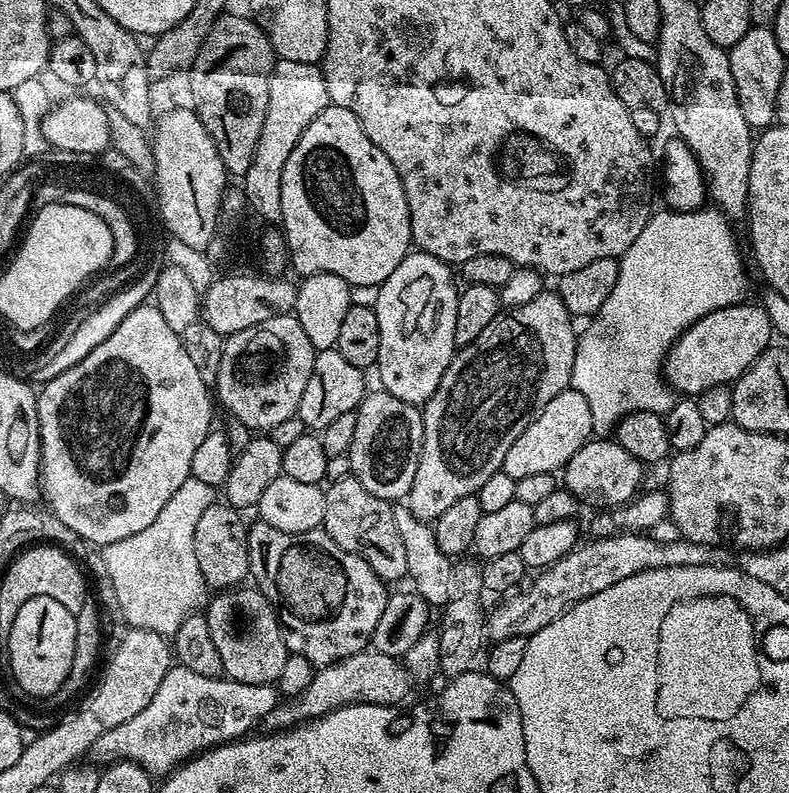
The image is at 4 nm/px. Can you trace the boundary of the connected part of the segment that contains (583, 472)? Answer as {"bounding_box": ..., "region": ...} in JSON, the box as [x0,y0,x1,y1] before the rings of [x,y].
{"bounding_box":[562,438,645,508],"region":[[[593,438],[583,444],[578,454],[574,454],[574,458],[570,458],[570,462],[564,465],[562,484],[583,503],[585,500],[588,504],[605,504],[612,508],[615,504],[626,503],[628,499],[631,501],[641,491],[640,483],[644,480],[644,472],[645,465],[638,458],[634,458],[630,450],[622,450],[622,446],[615,439]]]}

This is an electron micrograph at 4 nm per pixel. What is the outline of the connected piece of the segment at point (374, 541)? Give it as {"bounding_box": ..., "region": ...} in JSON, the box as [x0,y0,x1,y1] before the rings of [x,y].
{"bounding_box":[322,475,408,582],"region":[[[353,475],[346,478],[338,478],[331,481],[324,488],[324,497],[326,498],[326,514],[322,530],[342,546],[342,550],[350,550],[358,554],[378,574],[381,580],[391,582],[391,580],[405,579],[408,576],[408,563],[406,562],[406,546],[402,546],[402,534],[394,522],[394,508],[389,501],[378,498],[378,494],[370,494],[362,482],[358,482]]]}

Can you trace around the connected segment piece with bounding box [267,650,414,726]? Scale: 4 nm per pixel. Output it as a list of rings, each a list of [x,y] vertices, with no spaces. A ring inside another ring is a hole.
[[[365,650],[345,660],[334,662],[330,666],[313,671],[310,686],[295,699],[293,708],[277,706],[269,714],[267,723],[276,726],[292,726],[297,722],[307,722],[330,714],[339,708],[351,704],[391,704],[400,706],[414,689],[412,675],[405,670],[397,657],[387,656],[375,650]]]

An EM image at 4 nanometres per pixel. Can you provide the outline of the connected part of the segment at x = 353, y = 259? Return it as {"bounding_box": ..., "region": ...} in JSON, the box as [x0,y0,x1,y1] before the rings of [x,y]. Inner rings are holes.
{"bounding_box":[280,106,413,286],"region":[[[335,106],[322,110],[322,114],[318,114],[318,118],[314,118],[314,122],[310,122],[310,126],[306,126],[306,134],[302,134],[302,138],[298,138],[298,146],[294,146],[294,154],[290,154],[290,158],[286,158],[286,170],[282,170],[282,214],[280,220],[282,221],[284,241],[288,244],[291,267],[296,267],[300,271],[301,277],[313,276],[319,272],[329,272],[338,274],[350,286],[379,286],[386,278],[390,278],[390,274],[394,274],[394,270],[398,270],[398,266],[413,247],[412,219],[406,202],[406,194],[402,190],[402,182],[398,178],[390,158],[386,158],[386,154],[382,154],[382,150],[378,150],[378,146],[374,146],[374,142],[370,142],[370,138],[366,138],[366,130],[362,130],[358,118],[354,118],[354,114],[350,114],[350,110],[342,110]]]}

